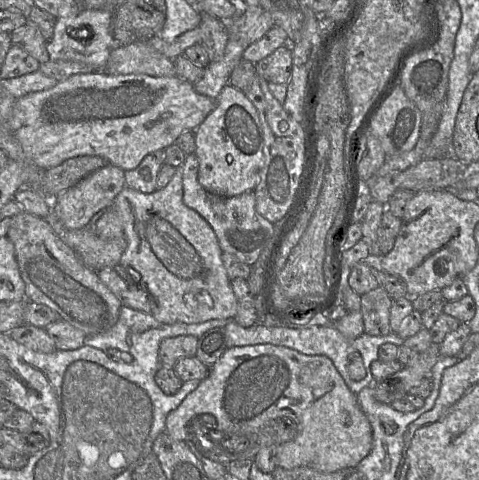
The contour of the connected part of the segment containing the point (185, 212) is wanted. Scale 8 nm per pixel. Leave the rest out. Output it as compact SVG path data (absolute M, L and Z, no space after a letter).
M183 164L176 167L176 172L171 181L162 189L156 190L153 193L142 193L127 186L115 197L112 207L118 214L122 222L124 237L128 241L126 250L124 251L120 263L127 271L133 282L138 284L148 296L151 305L151 315L161 323L187 323L196 324L203 323L212 319L234 320L238 309L237 298L231 286L231 279L228 277L227 271L222 260L222 250L220 248L218 238L210 226L210 224L195 210L187 207L183 202L183 179L182 179Z

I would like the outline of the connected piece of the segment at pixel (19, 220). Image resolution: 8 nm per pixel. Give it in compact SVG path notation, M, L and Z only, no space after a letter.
M25 211L7 218L12 218L7 237L15 248L19 271L26 286L26 299L48 306L59 315L60 319L81 330L86 336L110 330L118 321L122 302L100 280L98 272L84 264L78 254L60 239L46 219Z

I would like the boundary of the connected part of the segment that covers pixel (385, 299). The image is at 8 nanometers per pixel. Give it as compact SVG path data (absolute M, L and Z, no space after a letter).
M381 286L361 295L364 333L371 336L385 336L392 332L390 328L391 305L392 298Z

